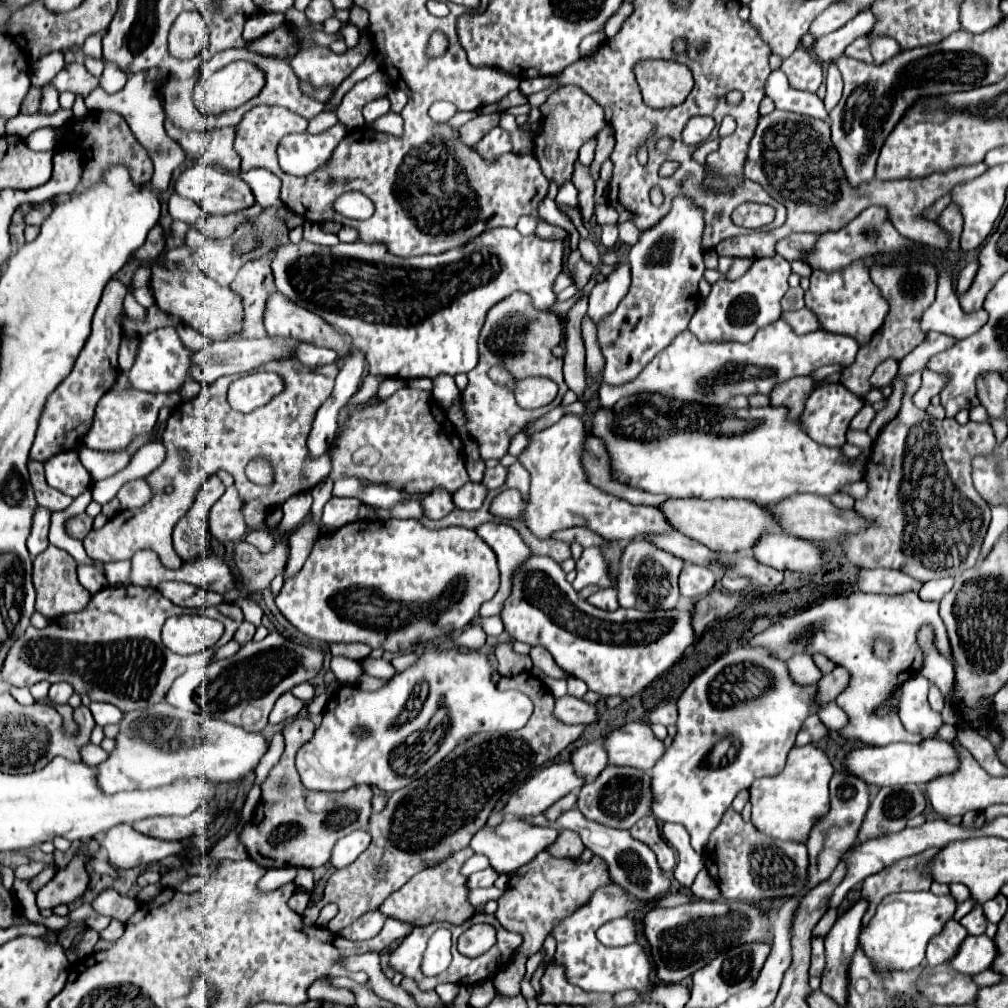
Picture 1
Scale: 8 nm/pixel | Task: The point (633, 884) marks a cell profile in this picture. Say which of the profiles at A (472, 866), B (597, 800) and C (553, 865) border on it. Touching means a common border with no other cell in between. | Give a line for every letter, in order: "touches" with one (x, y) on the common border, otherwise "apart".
A: apart
B: touches (599, 822)
C: touches (607, 866)

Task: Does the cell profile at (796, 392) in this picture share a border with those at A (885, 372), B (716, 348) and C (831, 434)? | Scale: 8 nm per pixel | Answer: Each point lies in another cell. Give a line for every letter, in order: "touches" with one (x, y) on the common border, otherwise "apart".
A: apart
B: touches (787, 380)
C: touches (804, 403)

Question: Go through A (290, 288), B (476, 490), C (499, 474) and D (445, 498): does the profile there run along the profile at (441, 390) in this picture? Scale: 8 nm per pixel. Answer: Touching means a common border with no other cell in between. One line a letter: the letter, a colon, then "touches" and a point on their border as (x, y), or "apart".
A: touches (443, 373)
B: apart
C: apart
D: apart

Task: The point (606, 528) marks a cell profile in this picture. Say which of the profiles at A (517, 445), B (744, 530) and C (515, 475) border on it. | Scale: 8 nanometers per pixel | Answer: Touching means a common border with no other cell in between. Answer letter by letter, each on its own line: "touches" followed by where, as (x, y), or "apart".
A: touches (525, 446)
B: touches (665, 517)
C: touches (513, 488)

